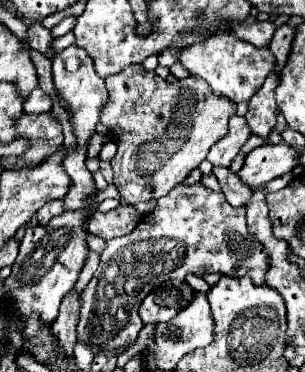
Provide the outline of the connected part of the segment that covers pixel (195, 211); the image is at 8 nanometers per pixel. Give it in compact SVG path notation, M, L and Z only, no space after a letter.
M201 181L195 185L179 185L169 195L157 199L153 213L145 215L141 223L125 237L111 239L105 243L101 253L101 265L95 271L89 285L83 289L79 301L79 323L77 323L77 341L85 341L93 355L103 351L115 351L121 345L133 345L143 321L139 319L139 301L151 293L157 285L177 279L185 281L189 273L203 277L207 273L221 273L227 277L249 277L255 285L263 283L263 273L267 271L267 257L263 257L263 247L247 233L245 209L233 209L225 199L223 191L211 191Z

